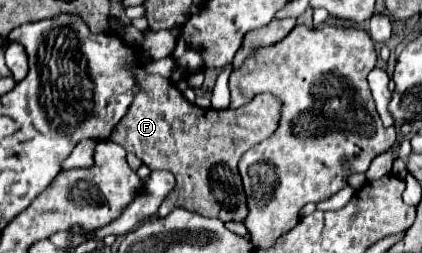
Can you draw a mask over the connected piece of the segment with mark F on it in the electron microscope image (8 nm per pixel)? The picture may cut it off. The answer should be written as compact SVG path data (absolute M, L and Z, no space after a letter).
M135 69L135 83L139 91L133 105L109 139L123 145L129 153L135 153L151 171L167 169L175 175L177 185L159 207L159 217L167 217L171 209L183 207L203 217L217 217L223 223L243 223L249 209L245 205L245 191L237 171L237 161L247 149L271 137L275 127L279 127L279 97L261 93L245 107L215 111L189 103L165 77L139 73L139 69Z

